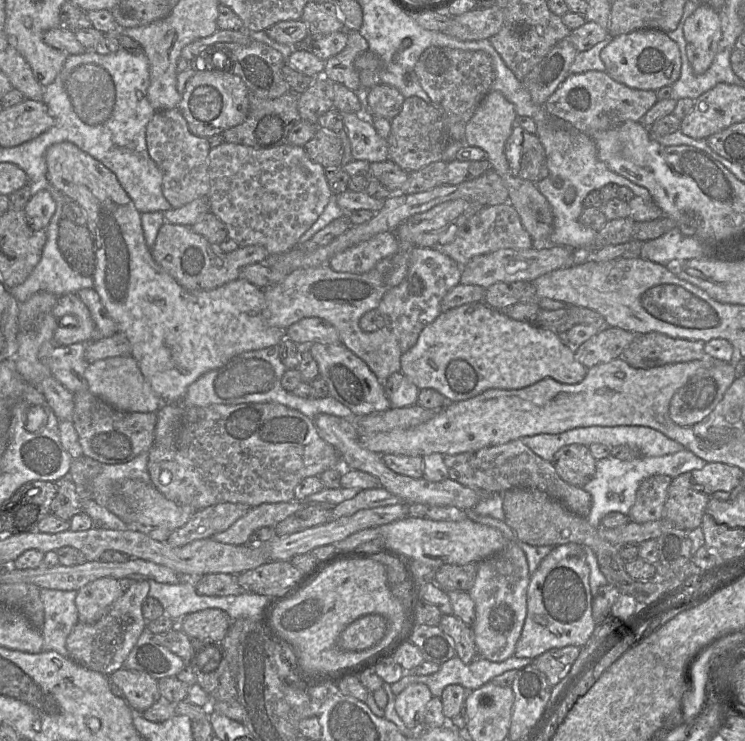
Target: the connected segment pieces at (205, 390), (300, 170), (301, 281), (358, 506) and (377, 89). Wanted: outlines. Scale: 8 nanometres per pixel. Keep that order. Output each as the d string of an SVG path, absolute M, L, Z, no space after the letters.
M279 345L248 351L233 357L224 366L200 376L187 389L180 402L184 407L205 407L212 404L237 405L243 403L279 403L297 410L311 420L318 414L328 414L343 419L354 415L351 410L331 396L305 400L287 392L281 386L281 378L287 368L279 357Z
M223 142L209 151L208 176L210 212L226 225L228 238L236 241L239 247L263 246L270 256L282 255L296 248L299 239L316 222L332 196L326 169L313 162L304 147L288 143L255 149Z
M400 249L394 255L381 260L367 273L338 272L330 265L296 269L281 282L264 290L263 317L267 325L287 329L307 317L318 317L332 324L338 331L340 343L363 360L380 382L401 371L399 342L387 326L374 332L360 328L361 317L377 309L383 296L398 286L406 277L410 263L410 250Z
M382 487L360 490L355 497L334 506L332 520L352 515L359 510L385 507L402 502Z
M378 83L369 89L368 113L392 120L402 109L405 97L395 87Z

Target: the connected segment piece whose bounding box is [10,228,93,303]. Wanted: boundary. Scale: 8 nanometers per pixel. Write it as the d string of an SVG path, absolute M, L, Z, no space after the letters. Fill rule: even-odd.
M46 228L46 233L47 240L40 261L22 284L10 289L19 303L40 292L59 297L63 294L77 295L79 290L93 287L92 277L82 276L65 261L57 240L54 240L54 229Z

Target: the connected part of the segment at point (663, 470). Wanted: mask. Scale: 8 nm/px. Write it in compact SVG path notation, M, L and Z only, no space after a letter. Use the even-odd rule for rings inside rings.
M684 448L674 454L663 456L640 456L635 460L620 460L609 455L597 460L594 478L584 485L592 497L592 506L587 521L593 527L600 527L602 519L610 512L629 515L634 505L636 492L643 480L654 475L667 475L672 479L680 474L702 469L707 462Z

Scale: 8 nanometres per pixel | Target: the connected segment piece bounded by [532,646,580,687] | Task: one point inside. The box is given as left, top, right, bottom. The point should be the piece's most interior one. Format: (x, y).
(556, 663)

